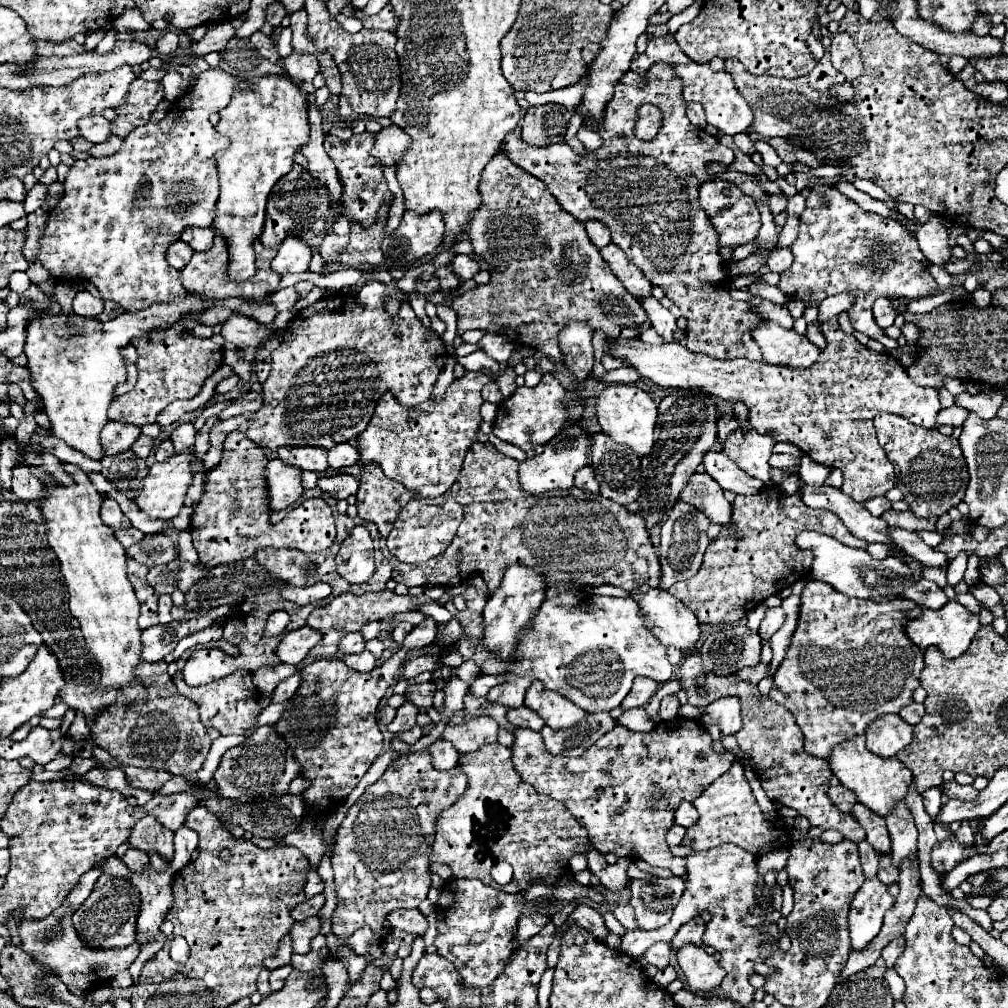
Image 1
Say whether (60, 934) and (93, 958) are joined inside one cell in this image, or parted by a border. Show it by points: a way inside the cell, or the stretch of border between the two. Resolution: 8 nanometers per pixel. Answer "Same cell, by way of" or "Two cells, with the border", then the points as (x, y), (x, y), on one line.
Same cell, by way of (71, 952)

